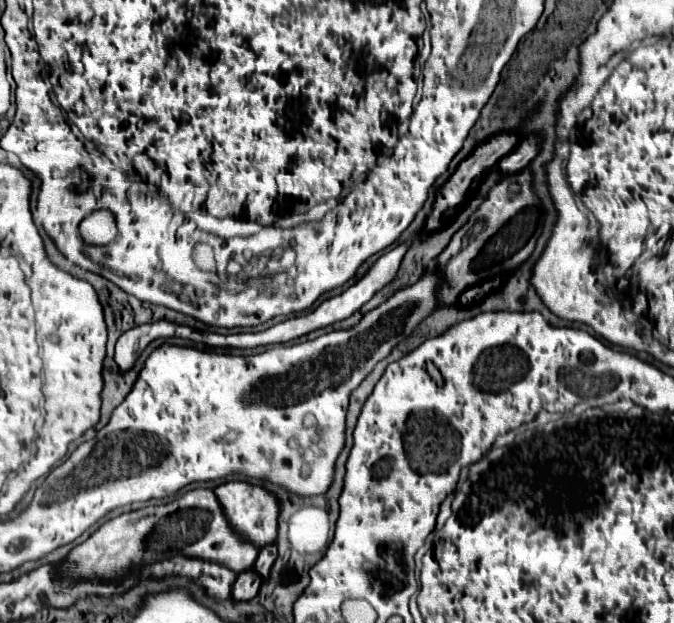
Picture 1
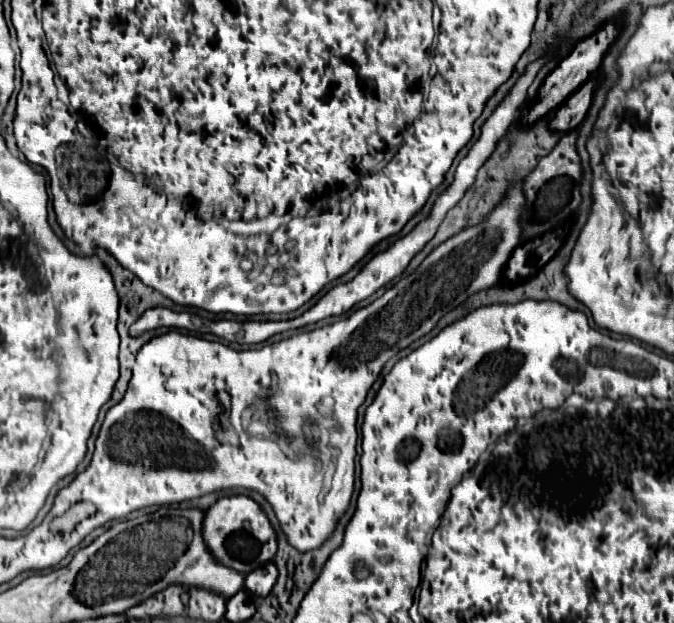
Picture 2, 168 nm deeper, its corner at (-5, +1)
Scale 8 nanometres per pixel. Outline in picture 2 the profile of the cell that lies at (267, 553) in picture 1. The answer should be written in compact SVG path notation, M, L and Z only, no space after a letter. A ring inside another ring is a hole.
M269 562L263 568L253 570L245 578L245 590L255 598L265 598L271 592L275 580L277 580L277 568L273 562Z

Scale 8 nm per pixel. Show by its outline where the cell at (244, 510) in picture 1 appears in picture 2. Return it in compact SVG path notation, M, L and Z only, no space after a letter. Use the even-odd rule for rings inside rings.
M247 496L221 498L211 508L207 508L205 524L203 524L203 540L209 552L213 552L215 560L221 560L221 564L241 574L249 574L265 566L267 562L273 560L277 552L275 530L271 528L259 504Z

